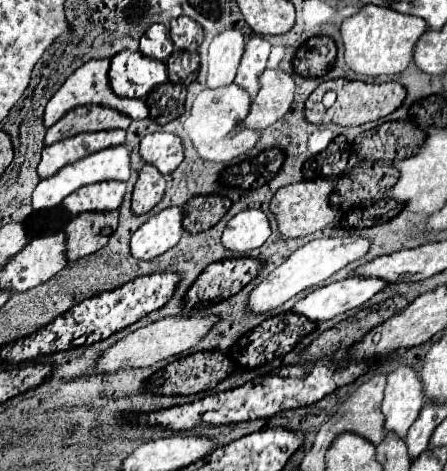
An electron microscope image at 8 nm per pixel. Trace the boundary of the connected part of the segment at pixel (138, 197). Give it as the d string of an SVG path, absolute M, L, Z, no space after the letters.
M145 164L139 172L139 178L133 188L131 212L133 214L147 214L153 206L157 206L161 202L163 190L165 190L163 174L155 166Z

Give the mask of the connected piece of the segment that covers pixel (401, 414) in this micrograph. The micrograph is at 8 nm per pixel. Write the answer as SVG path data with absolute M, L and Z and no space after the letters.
M397 366L387 376L383 414L385 414L385 430L393 430L401 438L405 438L409 426L419 416L419 410L425 404L423 382L419 374L407 366Z

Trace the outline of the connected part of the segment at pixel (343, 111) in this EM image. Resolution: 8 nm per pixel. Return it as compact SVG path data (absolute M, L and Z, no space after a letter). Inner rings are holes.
M337 78L337 80L327 80L321 82L321 86L317 86L311 96L305 102L305 120L309 124L337 124L337 126L361 126L365 122L373 122L379 120L387 114L391 114L401 102L403 102L405 90L395 84L395 82L387 82L387 84L367 84L367 82L359 82L359 80L347 80L347 78ZM333 90L337 94L337 100L333 106L323 106L323 94Z

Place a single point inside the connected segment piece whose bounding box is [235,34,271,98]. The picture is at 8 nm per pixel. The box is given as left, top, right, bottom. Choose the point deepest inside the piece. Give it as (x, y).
(254, 61)

